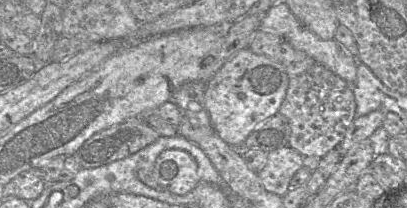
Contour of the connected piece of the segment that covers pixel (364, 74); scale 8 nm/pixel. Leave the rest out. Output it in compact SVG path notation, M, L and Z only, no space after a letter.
M358 62L357 77L353 83L356 102L356 116L364 116L382 108L384 99L388 97L387 88L362 62Z

